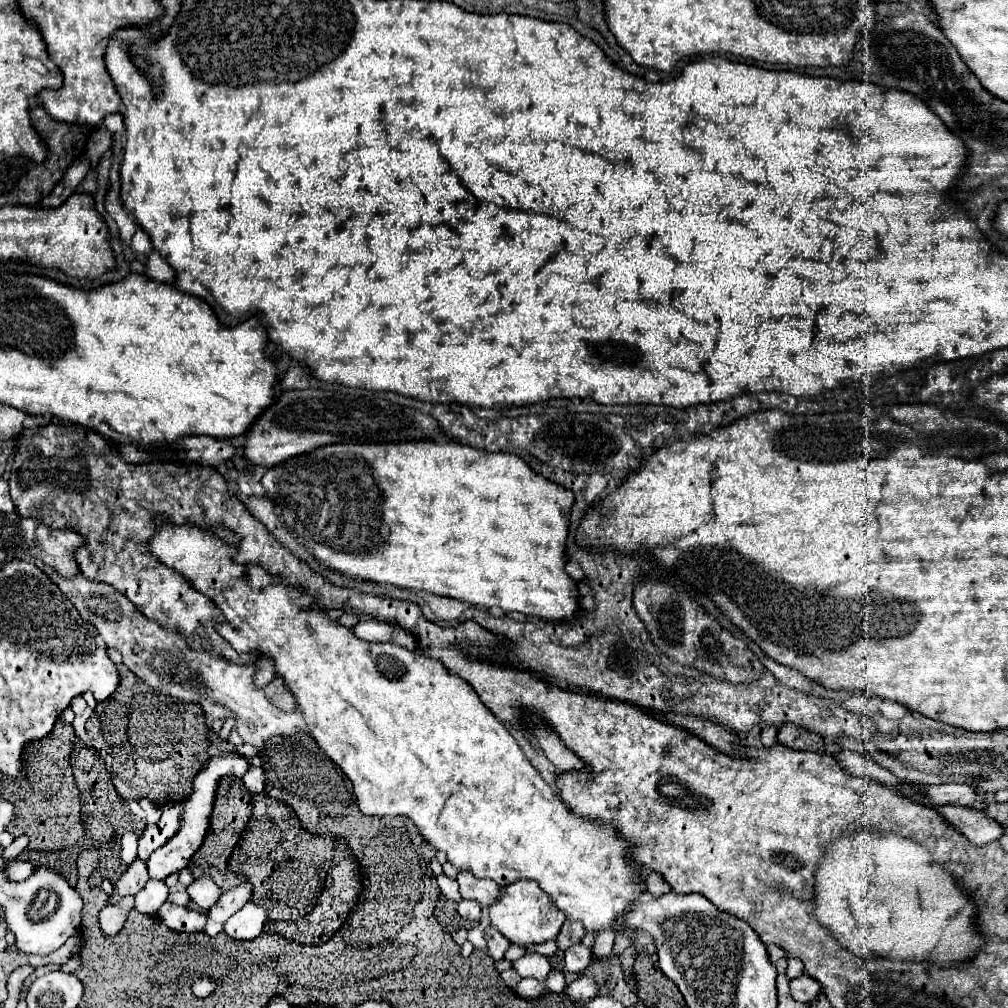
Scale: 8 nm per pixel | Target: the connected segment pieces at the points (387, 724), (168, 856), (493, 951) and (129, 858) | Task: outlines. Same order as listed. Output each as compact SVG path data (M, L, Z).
M158 514L158 528L154 532L154 536L148 542L150 554L156 556L164 566L180 572L194 590L198 590L204 596L212 596L214 604L222 610L224 614L224 624L216 624L216 632L236 650L236 652L258 652L262 658L272 658L274 662L274 678L282 678L288 692L294 696L298 710L304 714L306 726L310 730L310 736L316 740L318 748L322 748L322 752L334 760L342 772L346 772L348 780L354 786L354 796L358 800L358 808L362 810L364 816L406 816L410 818L424 840L428 840L436 850L446 852L448 862L452 862L458 870L460 868L472 868L472 872L478 878L490 878L494 882L498 882L500 886L504 884L512 884L516 880L528 878L528 880L536 880L540 884L540 888L552 898L552 902L566 914L566 918L570 920L578 920L584 924L586 930L626 930L628 926L614 926L614 920L618 916L622 916L626 912L626 906L638 898L646 886L642 884L640 876L634 876L630 866L628 866L628 844L622 842L622 836L616 836L614 828L610 828L610 824L598 824L596 820L582 820L580 816L574 816L570 812L570 808L566 808L562 802L558 802L550 790L550 786L542 780L542 776L532 768L532 764L526 760L524 752L518 748L516 740L508 734L508 730L502 726L500 720L496 720L496 716L482 704L480 696L474 692L474 688L450 674L440 660L426 656L424 652L414 652L408 650L404 646L392 644L392 642L366 642L354 636L352 628L344 628L338 622L330 620L328 614L320 608L312 608L314 600L310 596L306 596L302 592L300 586L286 586L278 576L272 576L268 570L264 570L260 564L250 562L250 564L236 564L234 556L238 552L238 548L234 544L226 544L222 542L222 538L218 538L216 534L204 530L204 528L196 528L192 522L184 522L184 524L172 524L166 522L166 516Z
M228 752L226 756L212 756L206 762L206 766L192 780L192 794L182 802L182 824L180 824L178 832L164 846L154 850L150 860L148 860L150 878L164 880L166 876L170 876L174 872L180 872L188 866L190 858L202 846L204 836L210 828L210 814L212 814L212 808L214 808L214 796L216 796L218 782L222 780L222 776L242 776L246 772L246 768L248 768L248 760L244 756L234 754L234 752Z
M490 926L490 928L486 930L484 938L486 938L486 944L488 944L488 954L490 954L494 960L502 960L502 958L504 958L504 952L506 952L508 946L510 946L510 942L508 942L494 926Z
M126 832L122 836L122 860L126 864L132 864L136 860L136 846L138 846L138 836L134 832Z

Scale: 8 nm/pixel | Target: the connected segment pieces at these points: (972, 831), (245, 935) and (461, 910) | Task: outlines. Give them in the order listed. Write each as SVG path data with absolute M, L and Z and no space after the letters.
M944 804L944 806L936 806L934 810L942 816L942 820L946 820L946 824L954 826L976 846L984 846L994 840L1000 840L1000 836L1004 834L1002 826L996 820L988 818L982 810L974 810L958 804Z
M246 904L224 924L224 932L236 940L254 940L262 934L266 922L266 910L256 904Z
M462 898L462 902L458 904L458 914L470 922L478 922L480 920L480 906L478 902L472 902L472 900L466 900Z

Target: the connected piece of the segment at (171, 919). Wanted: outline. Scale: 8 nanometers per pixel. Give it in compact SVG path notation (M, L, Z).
M164 902L158 910L160 920L176 932L204 932L208 914L206 912L196 912L184 906L176 906L172 902Z

